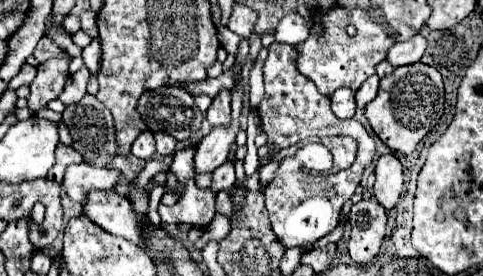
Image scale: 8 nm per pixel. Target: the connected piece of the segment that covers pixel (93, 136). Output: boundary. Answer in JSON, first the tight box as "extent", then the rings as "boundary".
{"extent":[63,95,115,165],"boundary":[[[85,95],[79,103],[67,105],[63,111],[63,123],[71,131],[73,147],[81,151],[87,163],[109,165],[113,157],[109,151],[115,149],[113,119],[101,101],[93,95]]]}

